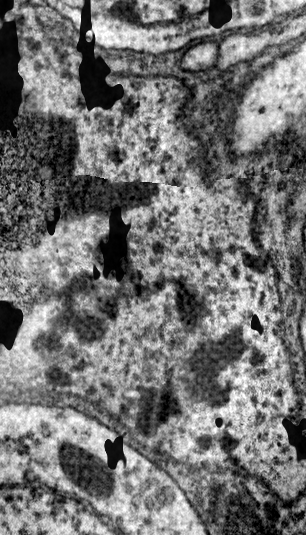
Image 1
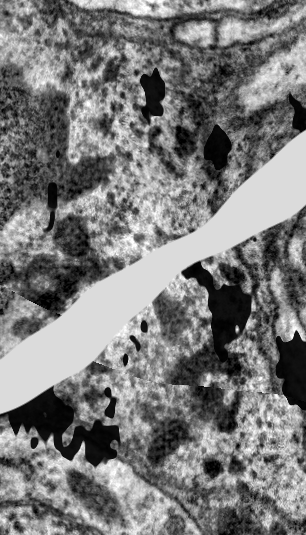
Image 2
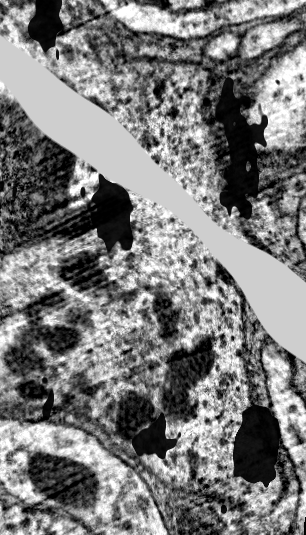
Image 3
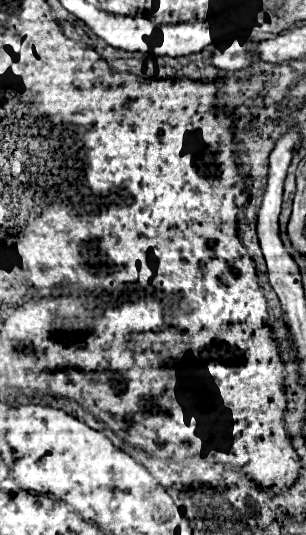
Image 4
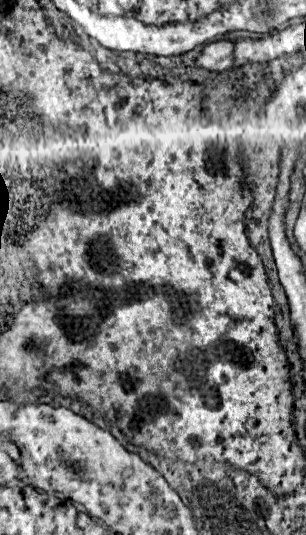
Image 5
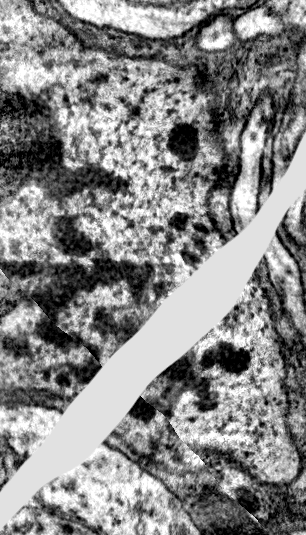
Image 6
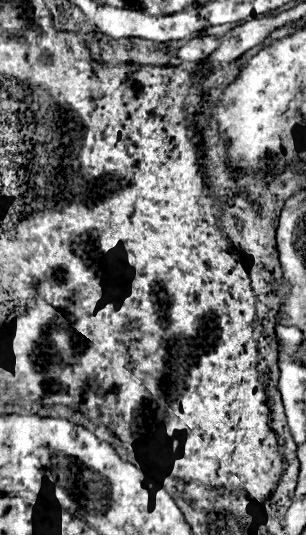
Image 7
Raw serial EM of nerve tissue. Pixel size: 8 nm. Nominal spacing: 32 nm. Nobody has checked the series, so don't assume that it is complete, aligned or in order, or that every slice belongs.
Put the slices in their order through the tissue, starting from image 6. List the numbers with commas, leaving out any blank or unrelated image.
6, 4, 5, 2, 1, 3, 7

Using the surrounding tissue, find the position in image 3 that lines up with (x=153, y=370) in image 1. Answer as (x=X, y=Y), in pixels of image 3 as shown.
(x=133, y=374)

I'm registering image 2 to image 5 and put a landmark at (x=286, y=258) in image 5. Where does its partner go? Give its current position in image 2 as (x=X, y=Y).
(x=276, y=270)

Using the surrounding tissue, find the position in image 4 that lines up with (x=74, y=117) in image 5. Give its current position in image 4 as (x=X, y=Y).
(x=82, y=115)

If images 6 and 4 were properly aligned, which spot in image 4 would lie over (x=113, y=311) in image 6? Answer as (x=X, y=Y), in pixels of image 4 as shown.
(x=141, y=335)

